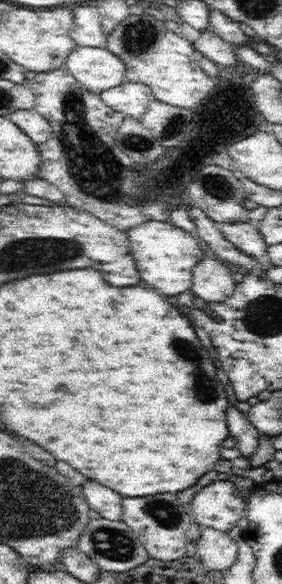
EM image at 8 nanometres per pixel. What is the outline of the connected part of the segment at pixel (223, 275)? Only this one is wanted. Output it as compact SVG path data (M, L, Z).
M205 255L205 259L193 271L192 289L190 296L198 297L208 303L222 303L234 294L237 283L232 278L232 271L223 264L222 260L214 260Z

